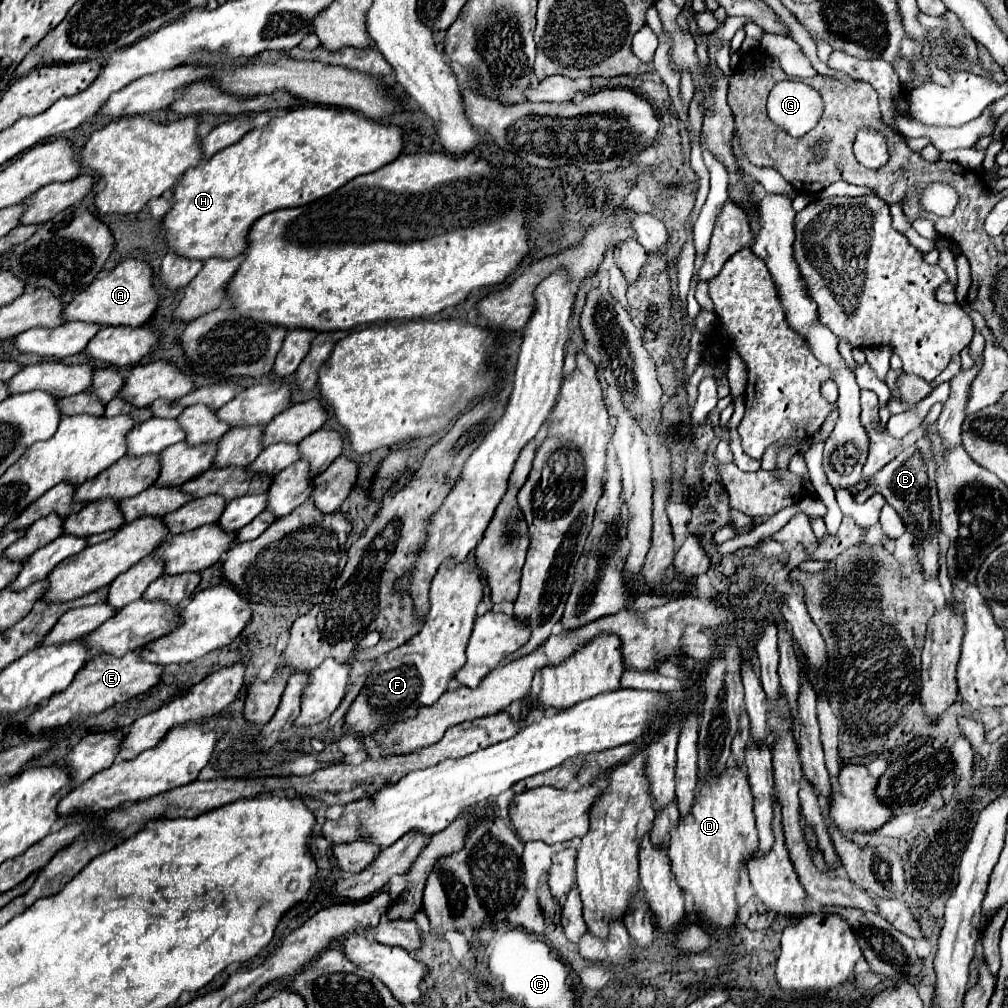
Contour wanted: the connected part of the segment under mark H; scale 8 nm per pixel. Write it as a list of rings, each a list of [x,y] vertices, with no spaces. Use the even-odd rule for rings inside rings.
[[[299,106],[289,110],[285,116],[273,118],[261,130],[253,128],[247,132],[233,148],[217,152],[209,162],[199,164],[183,174],[183,180],[175,186],[175,206],[165,214],[163,228],[167,232],[167,242],[173,252],[191,260],[209,258],[235,258],[247,248],[247,234],[255,220],[263,214],[295,208],[315,202],[353,178],[379,170],[381,166],[393,162],[403,150],[403,130],[395,124],[383,124],[379,120],[369,120],[353,110],[341,110],[333,106]]]

